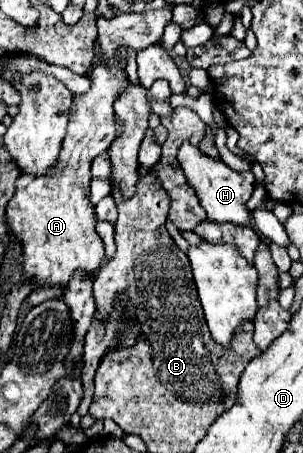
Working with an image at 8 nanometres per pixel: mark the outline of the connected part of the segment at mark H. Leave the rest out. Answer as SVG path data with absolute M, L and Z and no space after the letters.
M184 143L180 147L178 161L180 161L180 167L182 167L188 183L196 189L196 193L200 197L200 203L202 203L204 211L208 213L208 217L212 221L216 221L216 223L234 223L234 225L240 225L240 227L250 225L252 215L246 207L246 201L252 197L252 191L254 191L252 171L246 171L246 173L232 171L226 163L204 155L200 149L196 149L188 143Z

